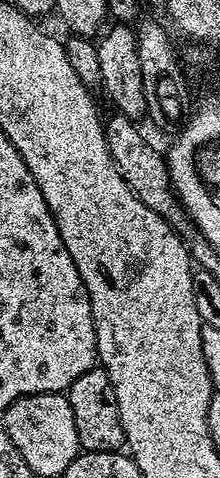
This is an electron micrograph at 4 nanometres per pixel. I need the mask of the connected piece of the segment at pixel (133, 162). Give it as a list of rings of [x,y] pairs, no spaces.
[[[116,112],[111,116],[104,123],[105,139],[108,142],[109,155],[112,156],[117,171],[123,177],[124,182],[131,188],[137,199],[142,200],[143,204],[160,215],[177,233],[187,233],[191,222],[186,209],[176,200],[175,192],[169,181],[166,159],[162,153],[160,156],[151,145],[145,144],[144,138],[134,127],[136,125],[132,119]]]

